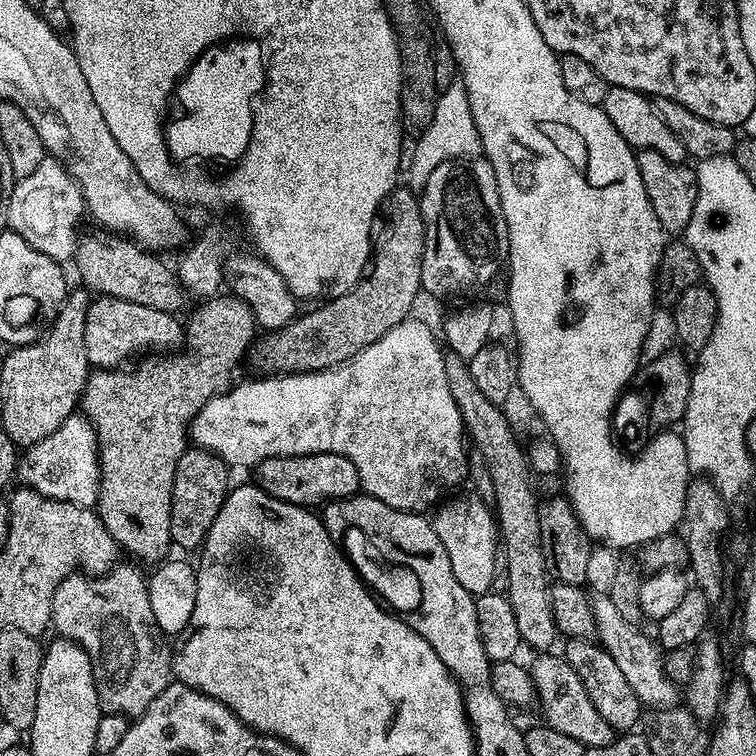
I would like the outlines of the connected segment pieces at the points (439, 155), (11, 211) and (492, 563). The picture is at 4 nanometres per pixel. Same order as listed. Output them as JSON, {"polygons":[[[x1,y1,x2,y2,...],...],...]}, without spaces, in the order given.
{"polygons":[[[453,82,448,89,436,97,434,118,427,128,415,137,416,145,412,148,412,157,407,157,406,168,414,168,416,182,427,185,432,179,432,172,442,164,457,158,472,158,481,151,478,126,474,126,474,114,470,114,470,102,466,98,464,85]],[[45,155,42,166,38,166,38,170,34,170,34,174,13,183,8,207,8,228,17,232,22,238,26,238,26,242,30,242,30,246,34,246,34,250,46,254,52,260,67,262,75,257,78,239,76,227,79,226,80,219,85,219,85,216,86,209,82,190,76,184,75,178,53,156]],[[477,496,470,498,456,498,448,501,433,517,433,528,438,534,439,540,446,547,446,552,450,557,450,564,453,567,454,576,458,582,465,586,472,595,484,595,493,587,494,572,496,570,496,556,498,560,498,547,500,544,499,529,495,520,495,515,491,507]]]}

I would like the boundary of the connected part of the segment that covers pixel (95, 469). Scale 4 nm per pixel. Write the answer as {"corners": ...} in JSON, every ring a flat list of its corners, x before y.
{"corners":[[74,414,42,442,32,445,19,457,18,476,23,487,33,488,48,500,77,504,80,508,95,509,100,493,100,447,96,444,96,430,88,417]]}

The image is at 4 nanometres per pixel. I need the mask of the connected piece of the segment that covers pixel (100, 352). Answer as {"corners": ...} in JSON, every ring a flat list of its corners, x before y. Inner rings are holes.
{"corners":[[100,296,93,299,86,316,86,354,89,365,96,370,116,370,127,365,124,363,131,356,147,348,179,349,185,343,186,332,176,319,171,312,154,310,154,306,138,306,138,302,126,302,122,298]]}

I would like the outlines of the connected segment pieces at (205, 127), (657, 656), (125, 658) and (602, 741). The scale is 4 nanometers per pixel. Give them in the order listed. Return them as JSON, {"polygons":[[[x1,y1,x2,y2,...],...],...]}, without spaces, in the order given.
{"polygons":[[[233,38,223,41,219,44,212,45,211,48,205,50,205,52,199,56,192,63,191,68,188,69,188,73,184,75,183,80,176,86,174,93,175,103,180,103,179,107,184,112,184,118,181,119,176,114,176,128,170,126,170,130,167,133,168,137,168,155,173,160,189,156,191,158,192,152,200,152,200,156,236,156,236,152,240,152,240,148,244,148,244,136,248,136,248,96,252,96,252,92,256,92,256,88,264,88,264,81,266,79,266,61,264,58,264,52,260,49,260,43,257,40,251,38]],[[607,594,592,596,592,609,594,610,594,622,598,626,596,640,600,647,605,648,614,658,614,663,618,665,618,670,626,678,626,683,634,694,638,694,641,705,649,709,675,708,681,699,682,692,676,683,668,676,668,669,664,666,665,653,659,643,653,637,648,636,638,626,634,626,614,606,614,602]],[[117,566,111,572,103,574,73,574,67,576,54,590,54,598,52,599,52,623,53,629,57,628,59,635,66,640,74,640,82,646,82,650,86,650,86,654,92,660,92,669,94,670,94,686,98,690,98,702,104,712,113,712,119,716,135,718,141,716,142,713,150,706,150,702,154,702,154,698,158,698,158,694,162,694,162,690,166,690,168,684,174,680,174,660,170,655,170,648,166,643,166,637,161,632,159,626,154,622,154,610,150,610,150,594,148,593,148,581,142,575,139,576,134,569,128,566]],[[540,654,533,664,530,664,532,673,532,686,535,699,540,700,540,708,544,711,543,723,549,728,559,730,562,734,567,734,569,738,574,738,577,742,582,742,585,749,600,746,609,746,612,740,618,736,616,729,594,710,594,702,590,702,590,694,586,694,586,686,582,686,582,678,574,674,574,666,570,666,563,655,548,656,552,654]]]}

